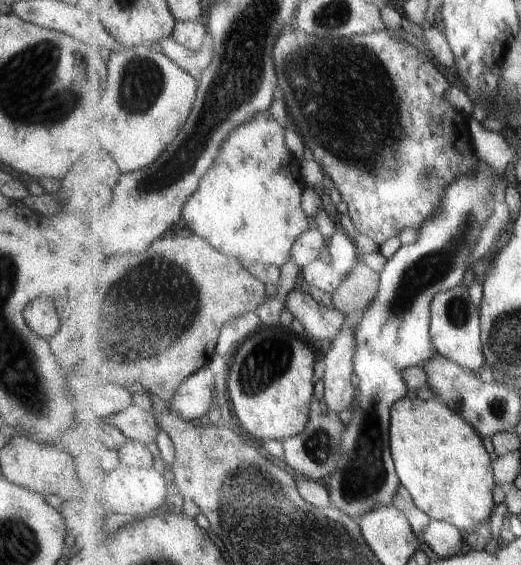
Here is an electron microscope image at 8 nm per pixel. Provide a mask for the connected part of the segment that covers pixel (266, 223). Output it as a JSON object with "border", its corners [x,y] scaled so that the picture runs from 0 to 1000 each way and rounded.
{"border":[[[511,195],[447,230],[426,251],[417,285],[403,304],[388,315],[382,333],[357,358],[351,395],[365,411],[395,421],[418,444],[441,455],[520,471],[539,471],[557,458],[564,432],[582,412],[601,404],[603,393],[582,373],[582,336],[589,326],[582,326],[574,281],[547,255],[549,227]]]}

